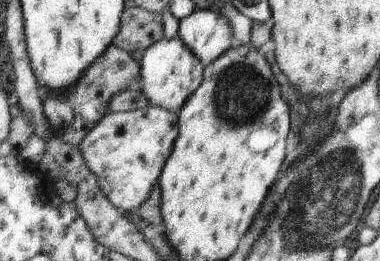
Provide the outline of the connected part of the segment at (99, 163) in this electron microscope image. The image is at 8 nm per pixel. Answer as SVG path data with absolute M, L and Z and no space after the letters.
M150 104L134 111L110 112L83 140L80 147L88 166L92 172L97 173L103 191L120 210L126 213L137 210L150 196L154 184L159 182L164 163L168 160L179 133L177 113Z

